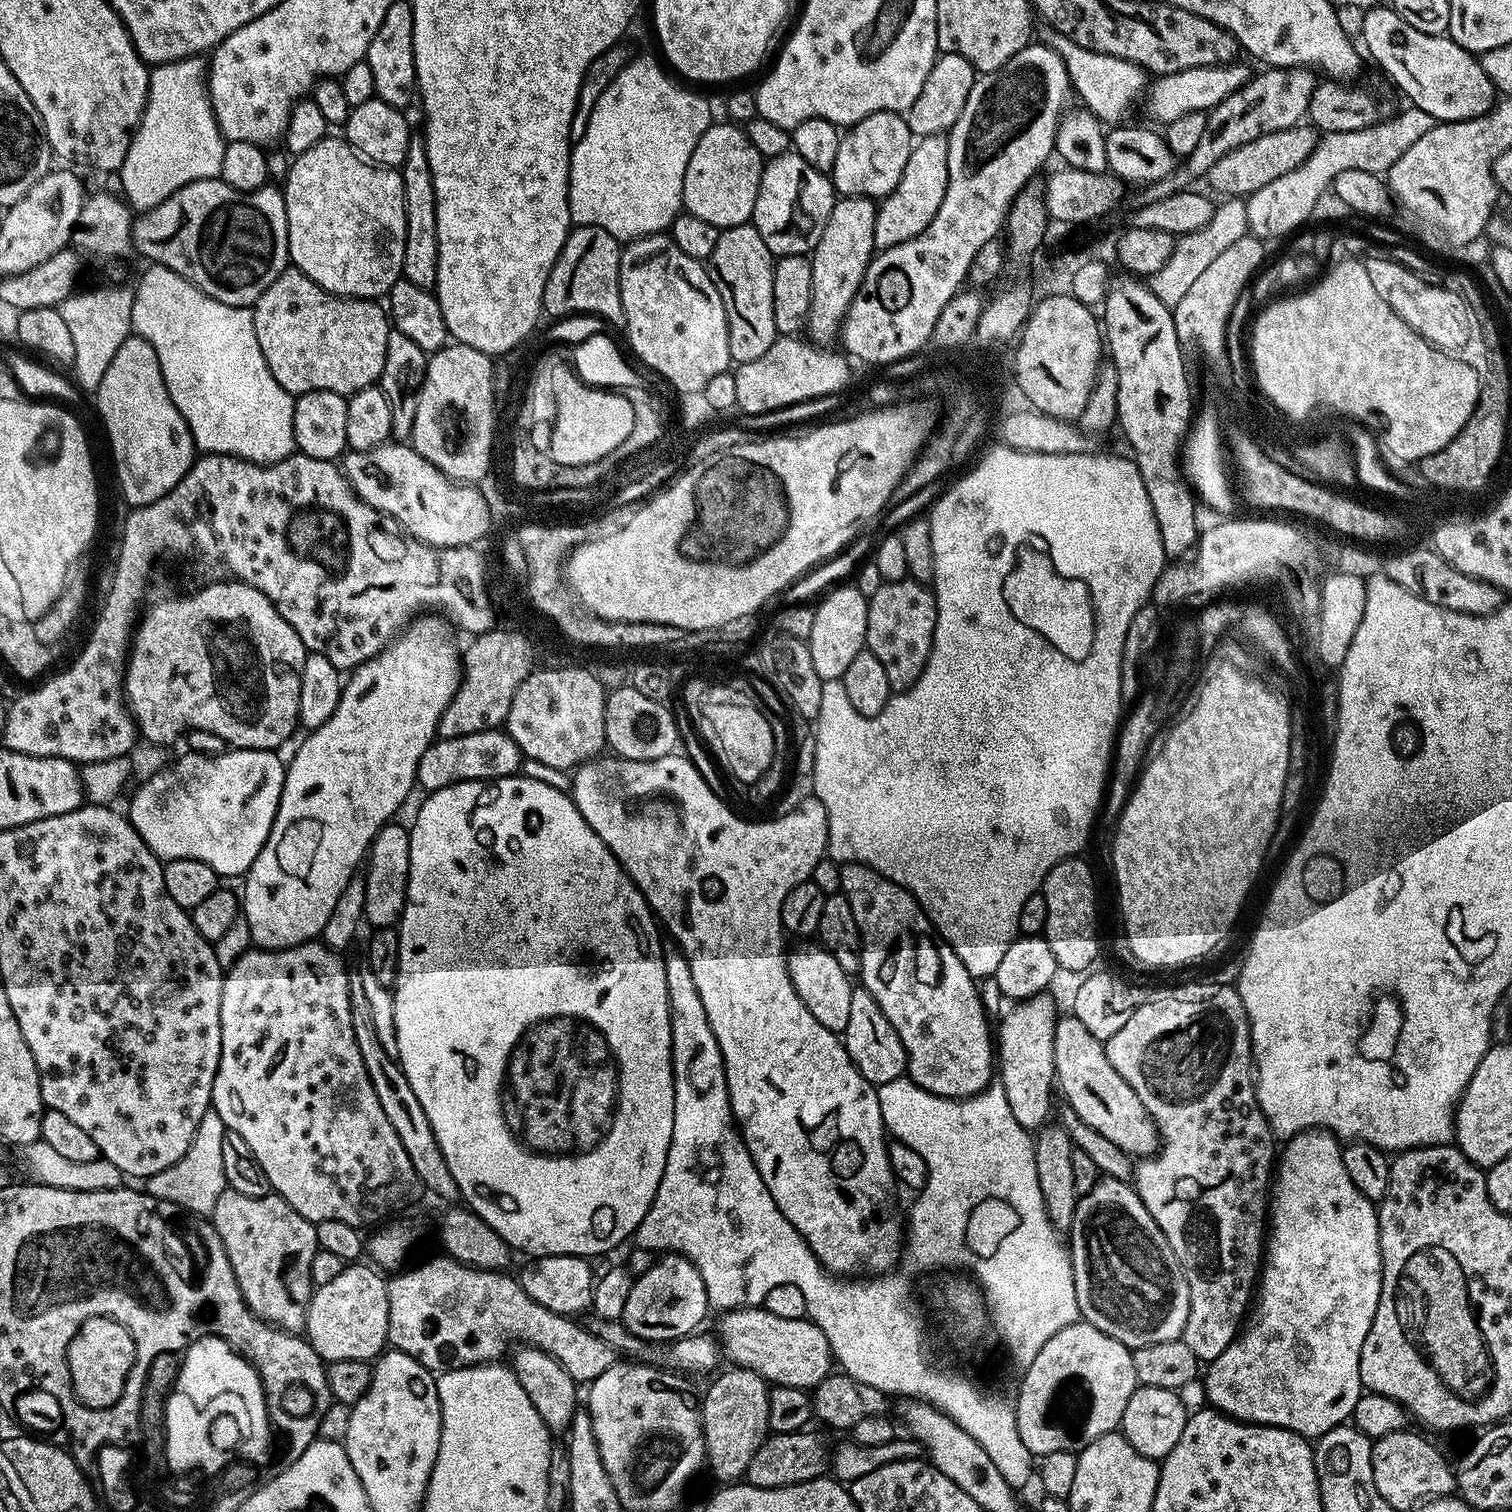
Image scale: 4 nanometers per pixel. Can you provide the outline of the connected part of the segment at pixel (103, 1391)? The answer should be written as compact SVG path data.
M91 1316L85 1320L67 1348L73 1390L79 1401L90 1409L108 1409L118 1400L135 1361L132 1332L108 1316Z

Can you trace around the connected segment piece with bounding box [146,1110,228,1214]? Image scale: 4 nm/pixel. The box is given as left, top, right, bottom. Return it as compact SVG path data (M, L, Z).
M215 1110L202 1114L198 1130L190 1142L190 1150L174 1166L147 1177L146 1191L154 1198L174 1202L188 1214L211 1214L218 1198L222 1198L226 1182L226 1170L222 1170L222 1138L225 1134L222 1118Z

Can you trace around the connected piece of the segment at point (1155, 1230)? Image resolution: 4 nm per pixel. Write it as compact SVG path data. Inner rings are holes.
M1104 1176L1076 1202L1070 1229L1074 1290L1081 1317L1133 1350L1183 1337L1190 1290L1170 1242L1129 1181Z

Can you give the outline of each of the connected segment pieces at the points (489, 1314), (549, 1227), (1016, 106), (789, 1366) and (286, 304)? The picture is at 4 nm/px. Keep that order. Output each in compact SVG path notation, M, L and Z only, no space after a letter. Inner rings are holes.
M447 1254L407 1268L397 1271L393 1275L397 1276L387 1281L388 1344L397 1352L410 1354L410 1358L433 1374L499 1361L500 1355L509 1351L508 1340L520 1340L516 1342L550 1354L550 1358L558 1361L562 1370L566 1370L566 1374L570 1374L570 1378L574 1378L580 1386L591 1384L598 1374L618 1362L616 1349L595 1336L585 1325L583 1328L579 1319L539 1305L526 1294L515 1275L507 1276L507 1271L472 1267Z
M523 774L498 778L497 780L467 780L461 784L451 784L437 792L427 793L423 797L420 809L416 812L416 821L410 824L410 878L408 879L408 901L404 904L404 914L400 917L398 931L400 934L400 961L396 971L396 983L392 988L394 1002L394 1030L398 1038L398 1063L406 1074L410 1086L418 1102L422 1102L422 1110L426 1110L426 1118L430 1118L430 1126L434 1130L434 1138L438 1138L438 1146L446 1158L446 1166L450 1166L450 1174L454 1174L456 1191L463 1203L480 1216L490 1227L501 1236L508 1247L517 1252L529 1252L528 1256L542 1257L552 1255L572 1255L585 1258L600 1256L611 1248L616 1248L624 1239L631 1237L642 1222L646 1210L650 1210L650 1202L654 1202L654 1194L658 1190L658 1182L662 1182L662 1170L666 1170L666 1158L670 1150L670 1142L674 1134L674 1082L672 1081L672 1043L670 1042L670 1010L666 994L666 970L664 969L664 950L662 947L661 929L652 915L646 898L636 888L636 883L628 876L628 871L620 865L618 858L590 830L586 818L578 810L568 792L558 790L554 786L546 786L546 782L538 782Z
M1042 42L1029 43L1028 47L1014 54L1014 58L997 71L977 77L962 114L947 133L948 185L946 198L942 198L942 206L938 206L938 214L934 214L930 226L926 226L922 234L873 255L858 294L844 315L839 339L844 340L843 351L853 361L896 364L914 355L924 343L927 345L931 341L938 314L942 314L946 302L950 302L950 298L961 291L978 250L1001 235L1016 196L1036 176L1035 172L1048 159L1053 159L1056 131L1069 107L1068 92L1070 96L1071 88L1072 80L1062 58Z
M762 1306L733 1308L721 1316L718 1343L723 1355L727 1359L729 1356L735 1367L758 1373L769 1385L814 1390L833 1371L830 1342L826 1342L824 1331L807 1318L778 1318Z
M289 266L257 298L252 317L266 366L287 392L330 390L347 398L379 381L390 331L383 303L335 296L319 288L306 273Z

